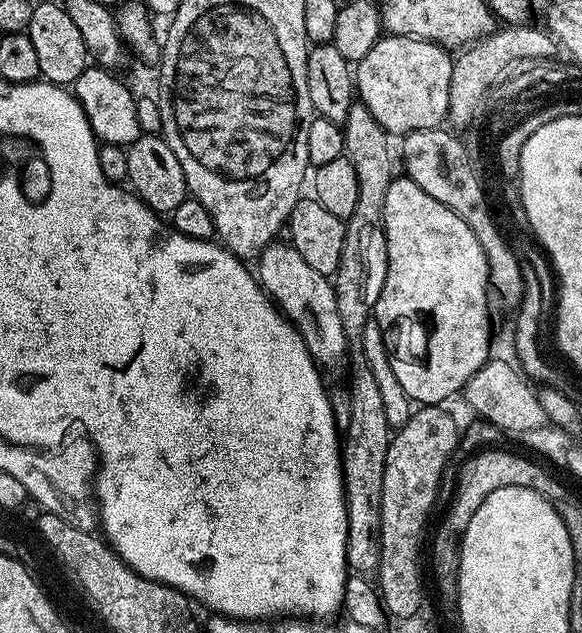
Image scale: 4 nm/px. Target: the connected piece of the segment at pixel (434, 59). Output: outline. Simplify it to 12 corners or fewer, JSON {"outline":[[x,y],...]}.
{"outline":[[382,36],[355,63],[359,101],[392,136],[448,116],[453,55]]}

